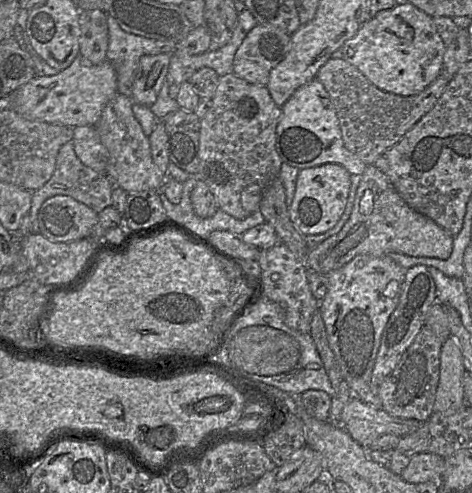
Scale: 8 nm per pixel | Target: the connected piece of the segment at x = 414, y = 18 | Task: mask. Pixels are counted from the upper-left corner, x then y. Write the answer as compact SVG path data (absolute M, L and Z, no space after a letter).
M400 1L393 8L381 10L370 17L339 50L347 62L354 65L380 90L401 96L413 96L424 91L441 75L446 48L435 28L433 18L410 2Z

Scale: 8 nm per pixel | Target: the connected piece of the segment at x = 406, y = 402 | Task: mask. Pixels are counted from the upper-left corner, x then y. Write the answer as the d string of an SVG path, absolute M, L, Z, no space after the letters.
M424 326L402 355L394 371L378 387L382 409L393 417L426 422L434 413L434 403L440 376L440 355L443 343Z

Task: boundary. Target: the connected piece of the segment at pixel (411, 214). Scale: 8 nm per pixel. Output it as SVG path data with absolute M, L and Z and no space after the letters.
M371 165L362 175L348 221L339 233L309 251L306 267L308 271L326 275L358 255L389 256L402 253L409 256L447 259L452 253L453 238L454 236L433 220L411 208L389 177L378 167Z

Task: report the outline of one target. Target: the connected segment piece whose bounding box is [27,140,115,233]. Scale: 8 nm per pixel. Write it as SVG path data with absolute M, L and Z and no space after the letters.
M68 141L60 148L54 172L51 178L39 189L32 192L31 208L27 214L31 218L32 232L37 232L37 216L41 205L50 197L56 195L70 196L76 201L85 204L96 213L100 213L104 208L111 206L111 194L113 187L112 180L106 173L101 173L85 166L76 156L73 141Z

